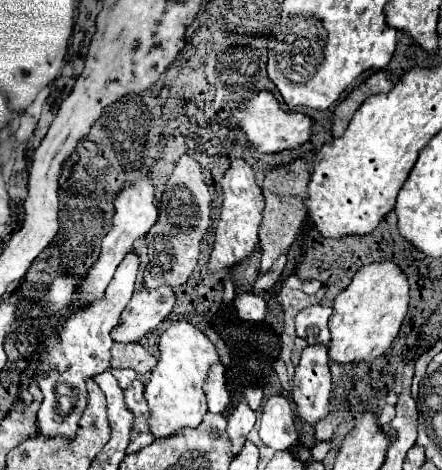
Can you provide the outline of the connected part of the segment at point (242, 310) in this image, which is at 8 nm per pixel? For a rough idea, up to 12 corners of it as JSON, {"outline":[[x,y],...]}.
{"outline":[[239,294],[233,304],[241,320],[265,320],[265,298]]}

